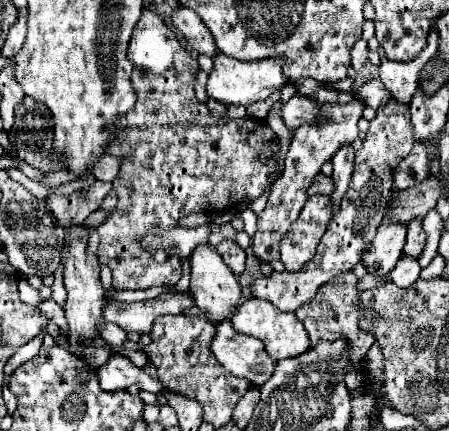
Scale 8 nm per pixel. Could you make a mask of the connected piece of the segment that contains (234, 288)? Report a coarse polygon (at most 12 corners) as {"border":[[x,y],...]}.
{"border":[[212,246],[196,248],[190,288],[214,324],[242,300],[240,284]]}

